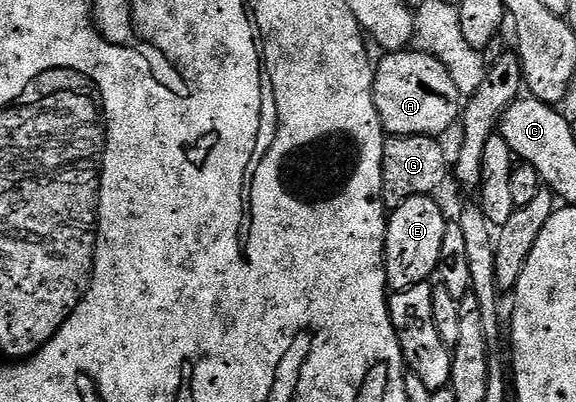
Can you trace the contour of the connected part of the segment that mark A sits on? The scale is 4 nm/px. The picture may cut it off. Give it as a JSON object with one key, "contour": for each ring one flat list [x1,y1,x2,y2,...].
{"contour":[[404,49,384,54,383,60,374,64,375,80,373,81,373,99,377,105,379,119,383,122,384,132,388,136,396,135,430,135,443,137,451,126,460,122,465,106,465,96,458,91,458,87,450,71,437,57,426,50]]}

